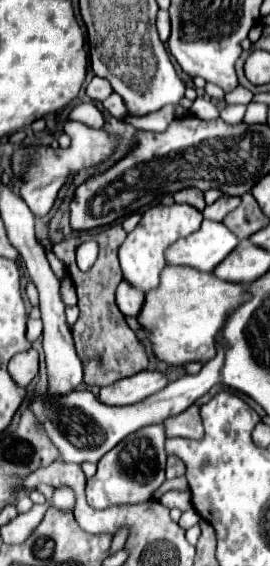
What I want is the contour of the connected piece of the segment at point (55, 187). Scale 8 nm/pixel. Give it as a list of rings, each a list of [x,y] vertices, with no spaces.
[[[67,120],[63,126],[63,132],[71,138],[71,146],[67,150],[53,150],[49,146],[37,146],[35,148],[37,160],[31,162],[29,172],[23,176],[25,180],[21,186],[21,198],[27,202],[27,206],[31,206],[31,212],[35,216],[47,216],[49,214],[49,210],[57,198],[59,188],[65,184],[65,180],[71,172],[77,172],[77,170],[89,168],[89,166],[97,166],[115,148],[115,142],[107,132],[93,130],[93,128],[89,128],[81,122],[75,122],[75,120]]]

